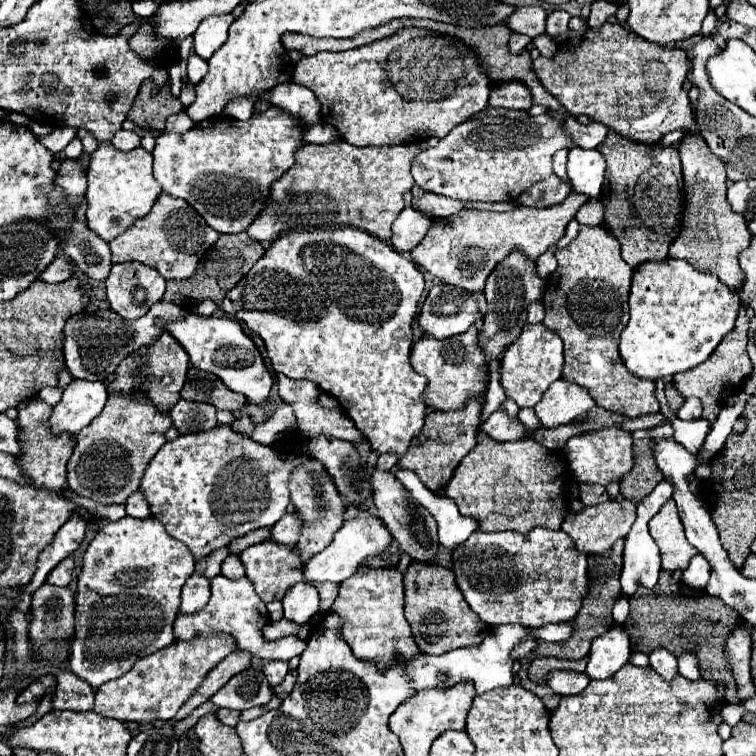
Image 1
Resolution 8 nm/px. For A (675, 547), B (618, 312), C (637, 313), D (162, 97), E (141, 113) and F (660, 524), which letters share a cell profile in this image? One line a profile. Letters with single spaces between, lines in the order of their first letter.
A F
B
C
D E

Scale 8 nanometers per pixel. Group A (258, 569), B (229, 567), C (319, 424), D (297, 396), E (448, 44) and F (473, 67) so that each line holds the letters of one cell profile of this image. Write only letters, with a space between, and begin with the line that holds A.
A
B
C D
E F

